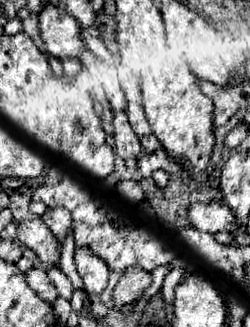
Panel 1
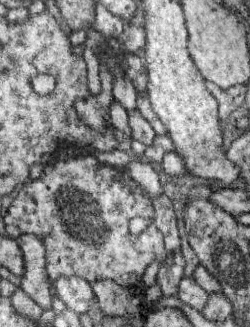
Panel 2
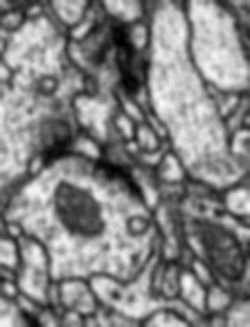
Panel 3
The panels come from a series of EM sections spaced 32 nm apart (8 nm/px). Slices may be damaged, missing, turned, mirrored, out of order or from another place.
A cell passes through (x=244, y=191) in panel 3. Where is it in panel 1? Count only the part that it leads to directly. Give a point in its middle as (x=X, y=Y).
(x=206, y=217)

